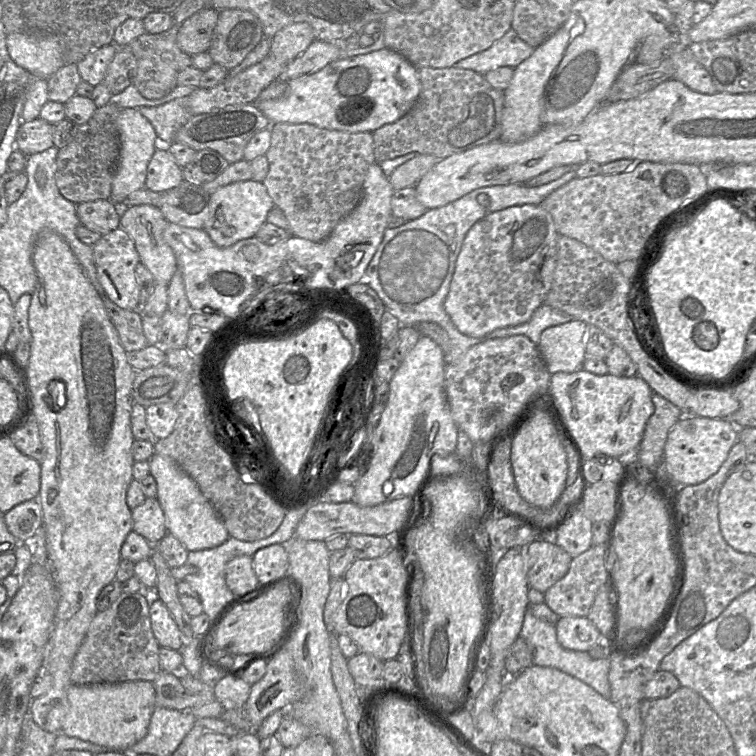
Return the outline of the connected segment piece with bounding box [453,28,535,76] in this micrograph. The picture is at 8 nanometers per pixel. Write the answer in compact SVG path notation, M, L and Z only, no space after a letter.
M510 28L488 49L458 61L453 67L471 69L484 76L499 67L517 67L533 53L534 49Z

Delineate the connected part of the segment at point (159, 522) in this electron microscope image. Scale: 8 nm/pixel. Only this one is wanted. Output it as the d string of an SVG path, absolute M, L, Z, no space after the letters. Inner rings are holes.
M146 498L131 514L133 530L150 544L157 544L168 534L165 515L157 498Z

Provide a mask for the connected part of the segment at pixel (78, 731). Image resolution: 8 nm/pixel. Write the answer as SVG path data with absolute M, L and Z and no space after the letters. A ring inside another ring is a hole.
M141 680L71 684L67 690L67 699L68 712L61 732L66 736L79 738L117 752L124 752L146 736L156 707L153 683Z

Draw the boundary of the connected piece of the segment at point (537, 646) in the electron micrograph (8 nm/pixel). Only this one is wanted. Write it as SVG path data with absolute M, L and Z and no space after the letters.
M529 606L524 615L520 637L525 639L531 648L534 665L558 669L589 685L604 698L610 699L609 658L592 659L588 652L563 648L557 641L555 625L535 617Z

